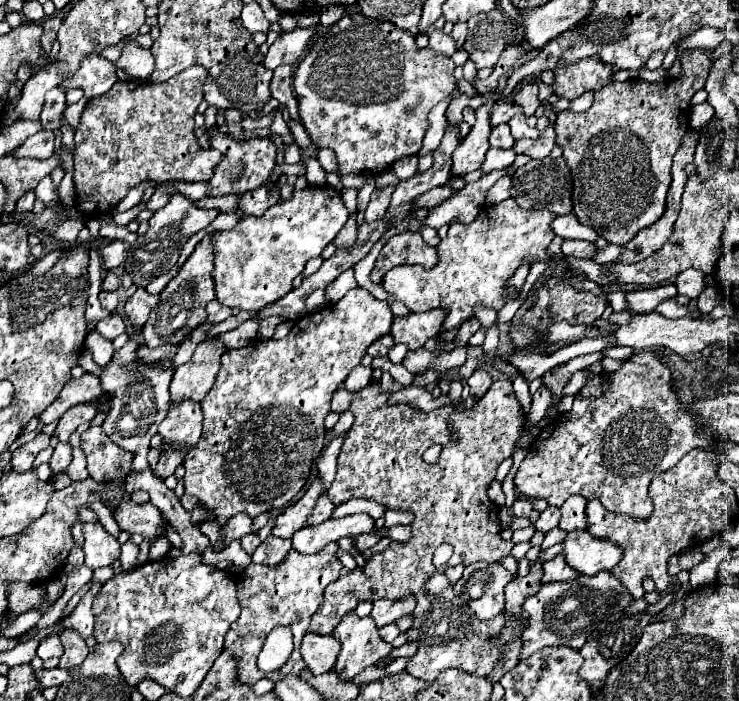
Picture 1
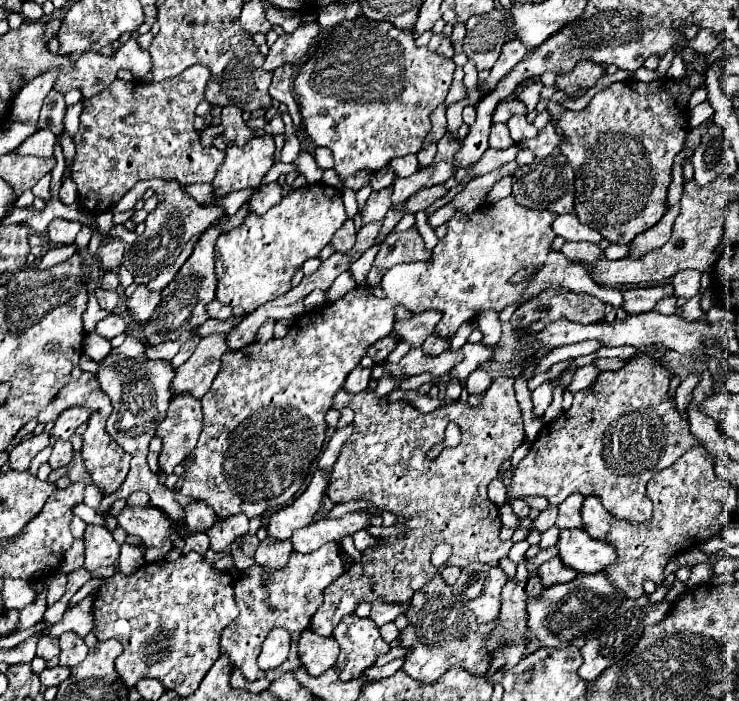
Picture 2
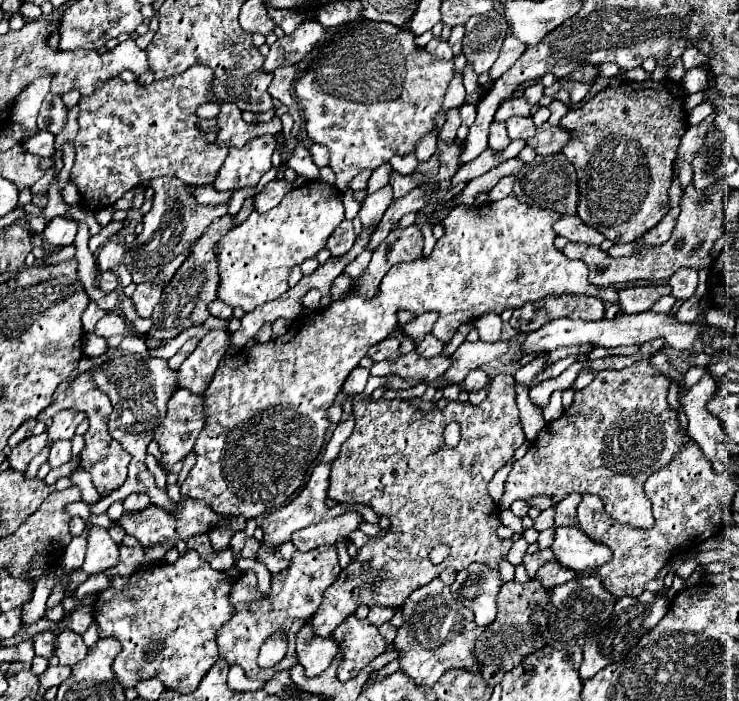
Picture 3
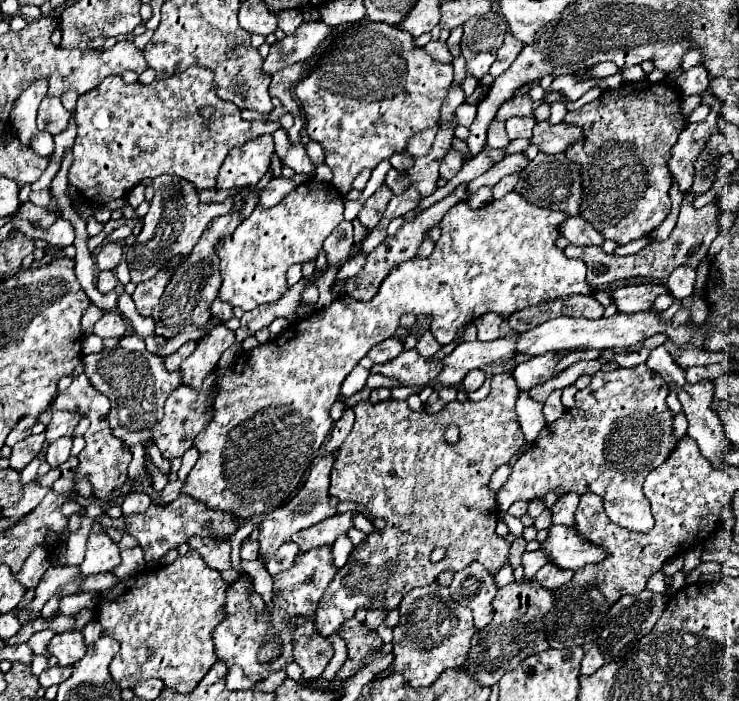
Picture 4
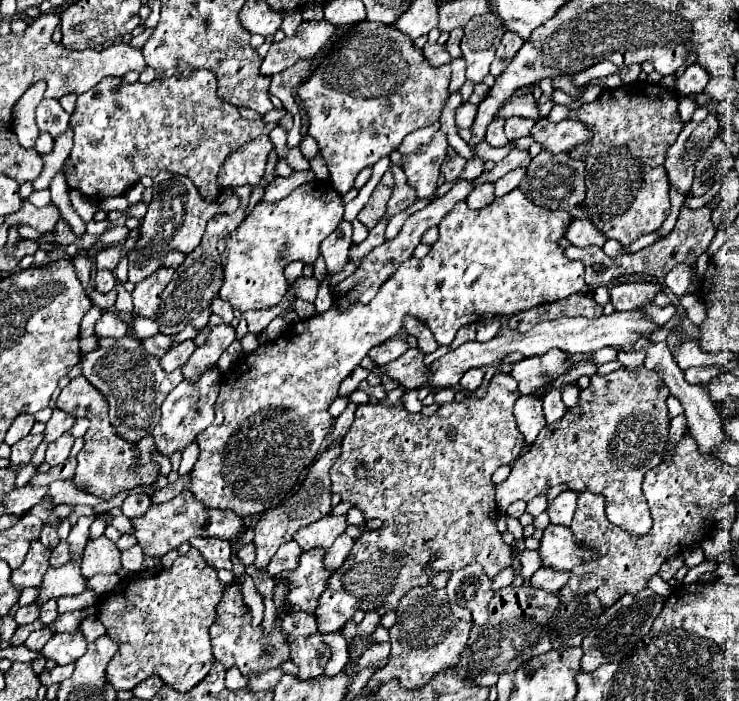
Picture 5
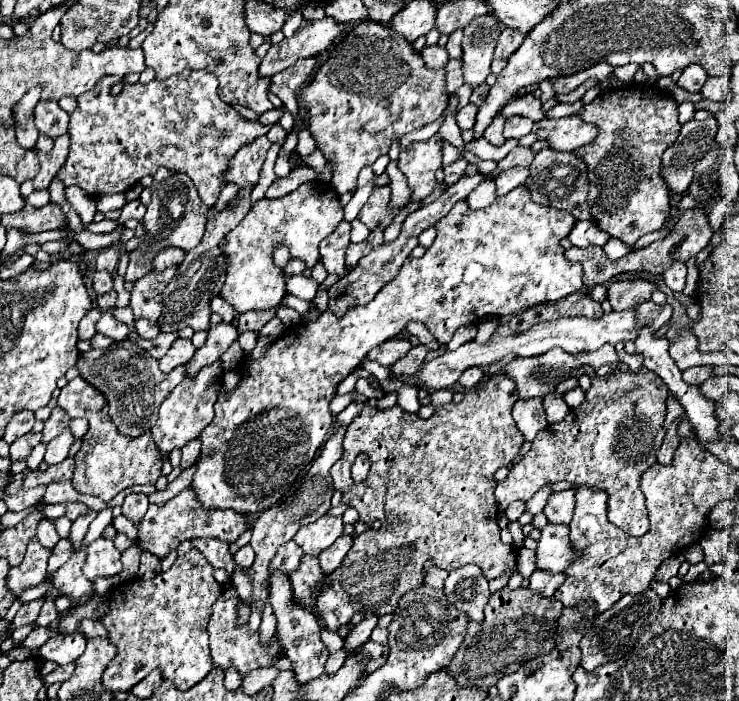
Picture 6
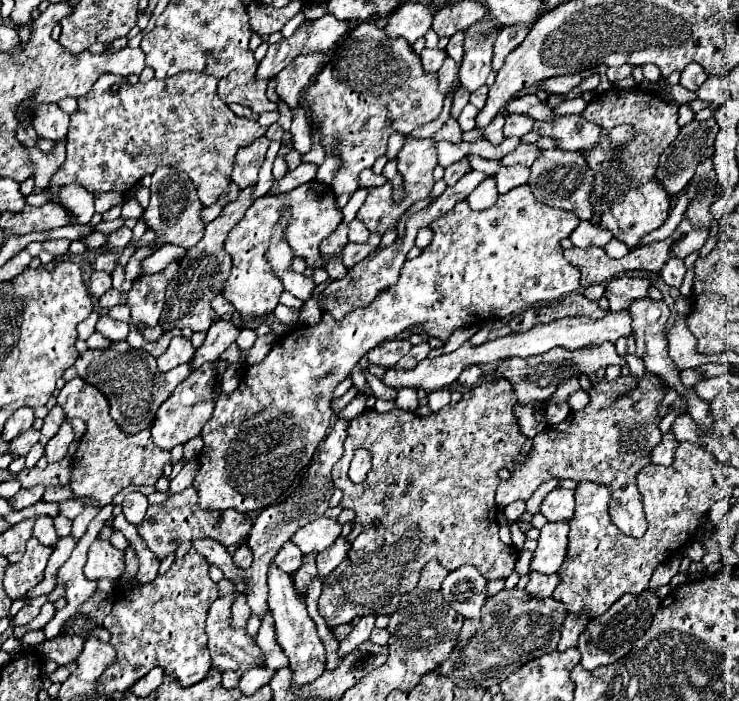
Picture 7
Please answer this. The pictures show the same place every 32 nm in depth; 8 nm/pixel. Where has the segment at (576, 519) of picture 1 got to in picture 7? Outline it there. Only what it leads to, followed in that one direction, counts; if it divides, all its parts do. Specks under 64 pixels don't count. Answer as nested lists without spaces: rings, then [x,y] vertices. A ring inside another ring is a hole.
[[[556,488],[540,504],[540,514],[546,516],[548,522],[570,520],[574,514],[574,490]]]

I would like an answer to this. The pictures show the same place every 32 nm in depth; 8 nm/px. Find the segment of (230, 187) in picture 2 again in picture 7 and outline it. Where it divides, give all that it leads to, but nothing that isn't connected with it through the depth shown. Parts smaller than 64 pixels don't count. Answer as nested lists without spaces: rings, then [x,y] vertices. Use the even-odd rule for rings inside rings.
[[[262,136],[258,140],[254,140],[248,148],[240,148],[240,152],[236,154],[236,168],[230,176],[230,180],[236,182],[240,188],[254,186],[258,180],[258,170],[264,162],[268,146],[270,146],[270,140]]]

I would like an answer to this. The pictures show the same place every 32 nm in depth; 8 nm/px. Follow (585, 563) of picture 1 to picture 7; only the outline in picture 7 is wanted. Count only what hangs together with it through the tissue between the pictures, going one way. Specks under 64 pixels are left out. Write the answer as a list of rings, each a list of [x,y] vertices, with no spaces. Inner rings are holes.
[[[548,522],[540,530],[538,548],[530,560],[530,572],[554,574],[564,562],[568,542],[568,522]]]

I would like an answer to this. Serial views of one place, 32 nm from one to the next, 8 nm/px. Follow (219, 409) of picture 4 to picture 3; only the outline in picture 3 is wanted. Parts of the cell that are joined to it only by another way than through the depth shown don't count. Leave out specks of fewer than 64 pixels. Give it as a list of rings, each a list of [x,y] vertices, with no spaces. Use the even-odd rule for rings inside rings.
[[[508,194],[506,198],[488,202],[480,208],[466,208],[458,204],[442,220],[444,236],[436,242],[432,254],[428,258],[392,266],[380,284],[378,296],[362,300],[348,292],[328,308],[296,318],[284,336],[266,344],[242,348],[242,352],[222,362],[206,390],[204,410],[208,414],[208,422],[196,440],[198,460],[188,478],[182,482],[182,494],[204,500],[214,512],[226,516],[256,518],[284,506],[284,502],[288,502],[302,486],[308,468],[324,446],[324,438],[330,428],[328,408],[342,390],[346,376],[358,366],[370,346],[386,340],[398,328],[400,310],[408,310],[412,314],[436,312],[438,320],[432,334],[440,342],[448,344],[462,324],[478,320],[486,312],[502,314],[504,310],[516,310],[546,296],[586,294],[616,304],[616,288],[592,286],[588,282],[586,264],[580,260],[568,260],[554,246],[554,222],[560,218],[560,212],[528,206],[520,202],[516,194]]]

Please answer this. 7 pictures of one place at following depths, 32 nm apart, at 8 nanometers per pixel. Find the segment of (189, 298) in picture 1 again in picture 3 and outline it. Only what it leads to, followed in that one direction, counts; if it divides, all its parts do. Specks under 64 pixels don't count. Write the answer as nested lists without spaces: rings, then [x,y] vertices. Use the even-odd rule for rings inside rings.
[[[226,214],[226,216],[218,218],[218,220],[214,220],[206,228],[204,236],[194,244],[190,256],[184,260],[184,264],[176,270],[176,274],[172,276],[172,280],[166,284],[166,288],[164,288],[164,300],[160,300],[160,304],[154,308],[154,314],[152,314],[154,326],[150,330],[152,338],[170,340],[176,334],[180,334],[184,328],[202,326],[210,318],[208,304],[218,296],[218,284],[220,284],[214,246],[232,228],[236,228],[236,220],[234,220],[234,216]]]

